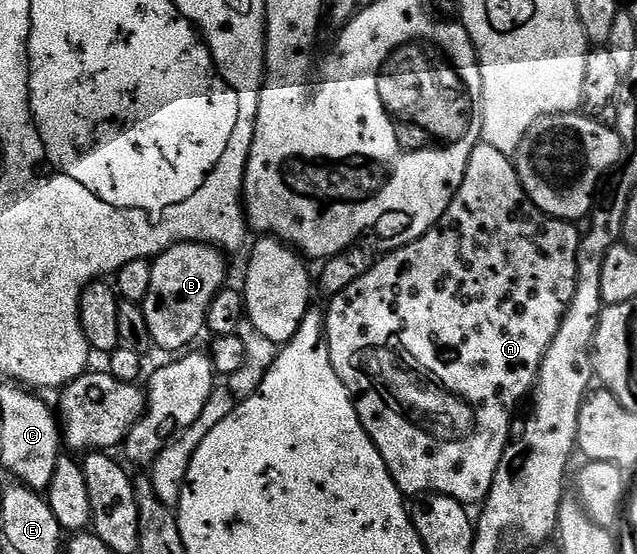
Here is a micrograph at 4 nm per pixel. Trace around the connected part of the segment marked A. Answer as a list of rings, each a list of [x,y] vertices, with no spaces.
[[[482,140],[471,152],[463,184],[449,201],[447,212],[443,212],[436,226],[432,226],[415,241],[390,249],[386,258],[378,257],[373,267],[363,276],[359,276],[355,284],[343,288],[343,292],[328,299],[329,310],[324,311],[325,339],[331,352],[331,364],[335,372],[339,372],[339,380],[343,380],[343,384],[352,394],[359,420],[369,433],[369,439],[375,444],[379,456],[383,456],[383,464],[387,464],[387,472],[391,472],[402,494],[446,494],[466,504],[484,503],[485,497],[491,492],[499,460],[503,460],[503,452],[509,443],[509,432],[515,421],[513,413],[516,412],[521,397],[524,394],[526,397],[537,382],[543,356],[551,340],[555,340],[555,332],[563,320],[565,309],[575,296],[580,243],[581,236],[574,223],[544,214],[527,196],[517,175],[514,159],[499,152],[499,148],[491,148],[491,144]]]

